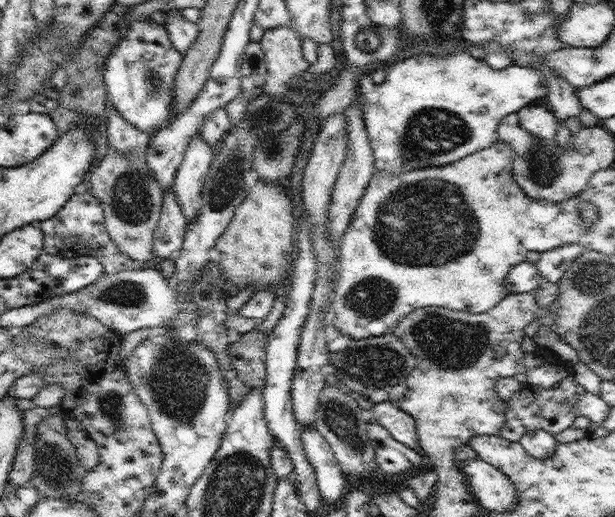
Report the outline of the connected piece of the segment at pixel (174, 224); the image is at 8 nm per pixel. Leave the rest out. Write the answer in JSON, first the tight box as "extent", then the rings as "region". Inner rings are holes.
{"extent":[153,189,188,259],"region":[[[164,189],[162,196],[162,213],[153,233],[153,254],[168,259],[173,258],[182,249],[188,222],[173,189]]]}

